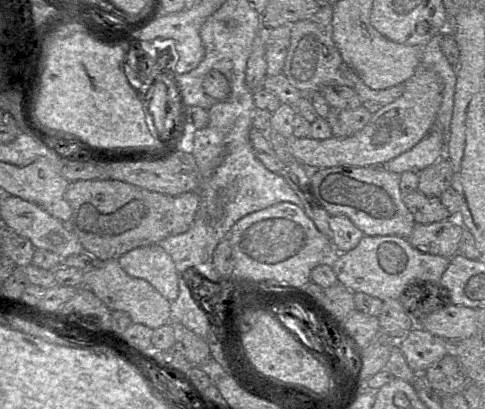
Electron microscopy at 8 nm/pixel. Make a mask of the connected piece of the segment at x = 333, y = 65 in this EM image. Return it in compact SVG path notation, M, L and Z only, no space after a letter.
M322 3L316 13L291 24L290 45L282 73L302 93L321 92L321 87L327 84L348 86L359 95L361 105L372 114L399 98L405 89L405 84L382 90L372 89L345 63L333 40L332 3Z

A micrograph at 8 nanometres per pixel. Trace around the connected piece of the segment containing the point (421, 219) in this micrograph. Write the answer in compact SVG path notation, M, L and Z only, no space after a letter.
M418 190L404 194L403 202L416 223L431 224L452 217L439 197L427 196Z

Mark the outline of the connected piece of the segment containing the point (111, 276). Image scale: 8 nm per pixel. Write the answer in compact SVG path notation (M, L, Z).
M118 260L101 262L100 267L84 272L83 286L91 290L111 311L126 312L132 323L156 329L170 322L170 302L144 279L129 276Z

